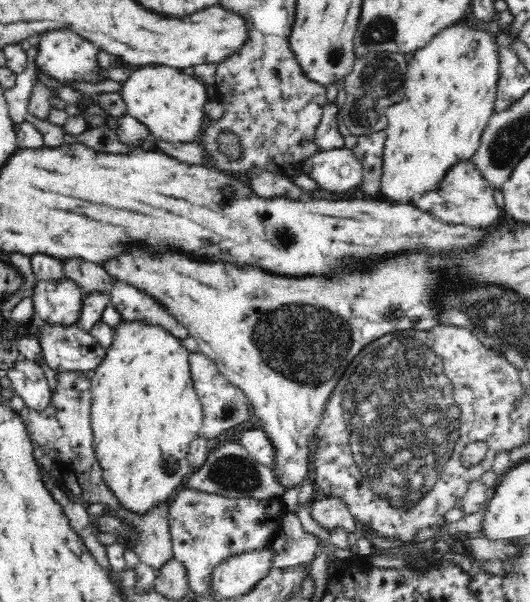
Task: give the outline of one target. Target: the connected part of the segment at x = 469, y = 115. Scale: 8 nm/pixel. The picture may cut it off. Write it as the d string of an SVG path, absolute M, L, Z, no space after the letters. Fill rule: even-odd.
M469 17L453 26L443 28L421 49L410 55L404 77L404 97L400 102L384 110L388 120L384 142L380 194L394 200L408 200L420 196L418 192L434 190L443 175L458 160L470 160L478 148L480 134L495 111L500 78L500 54L498 54L497 32L494 29L474 28L468 24Z

